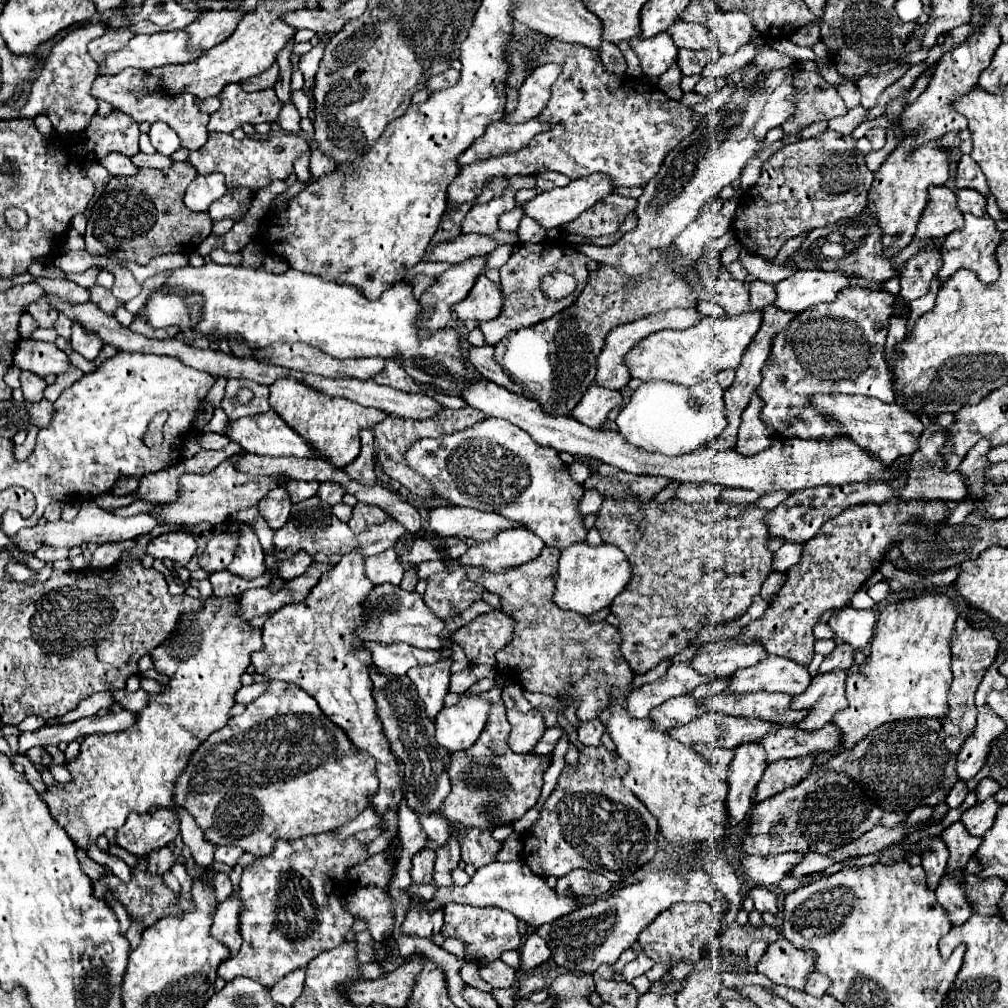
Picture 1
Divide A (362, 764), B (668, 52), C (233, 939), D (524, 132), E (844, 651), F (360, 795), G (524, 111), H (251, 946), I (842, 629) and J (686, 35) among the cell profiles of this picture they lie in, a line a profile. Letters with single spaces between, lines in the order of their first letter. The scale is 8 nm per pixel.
A F
B
C
D
E
G
H
I
J

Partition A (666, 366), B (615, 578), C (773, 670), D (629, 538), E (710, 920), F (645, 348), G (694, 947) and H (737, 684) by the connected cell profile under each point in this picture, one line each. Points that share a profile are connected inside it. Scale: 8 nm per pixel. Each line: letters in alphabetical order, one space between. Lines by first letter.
A F
B
C H
D
E G

